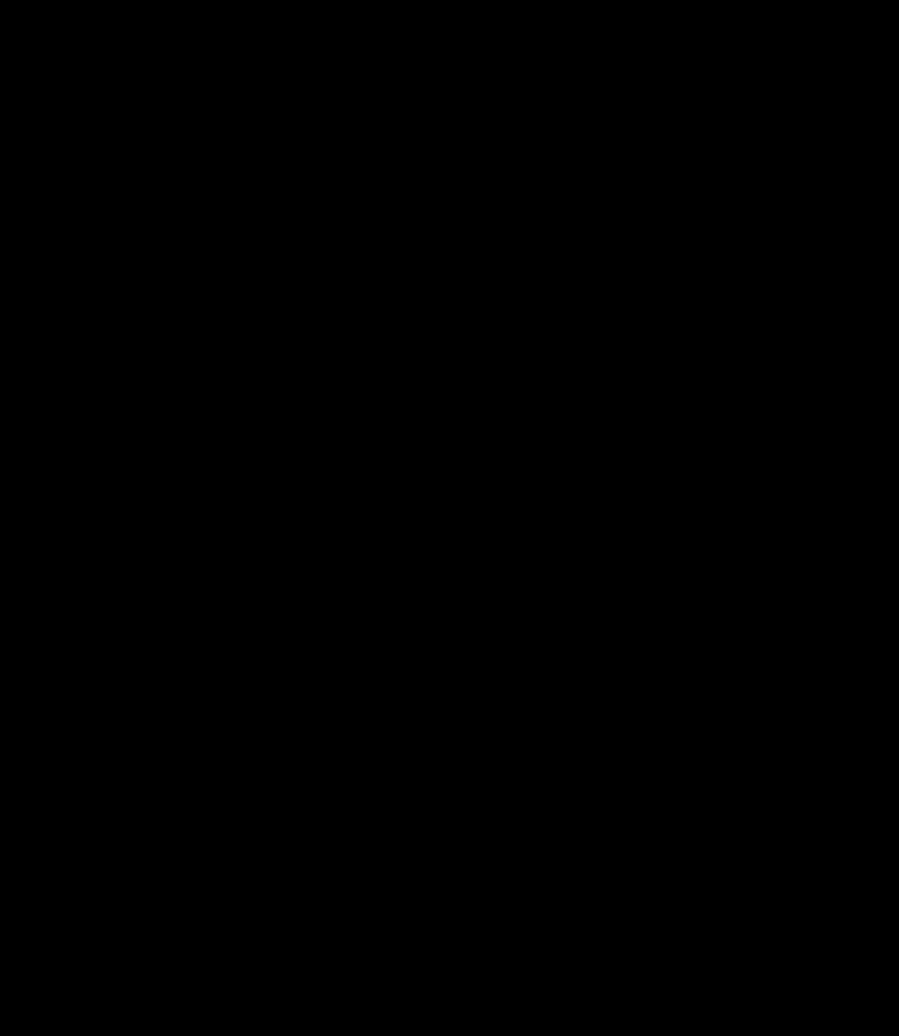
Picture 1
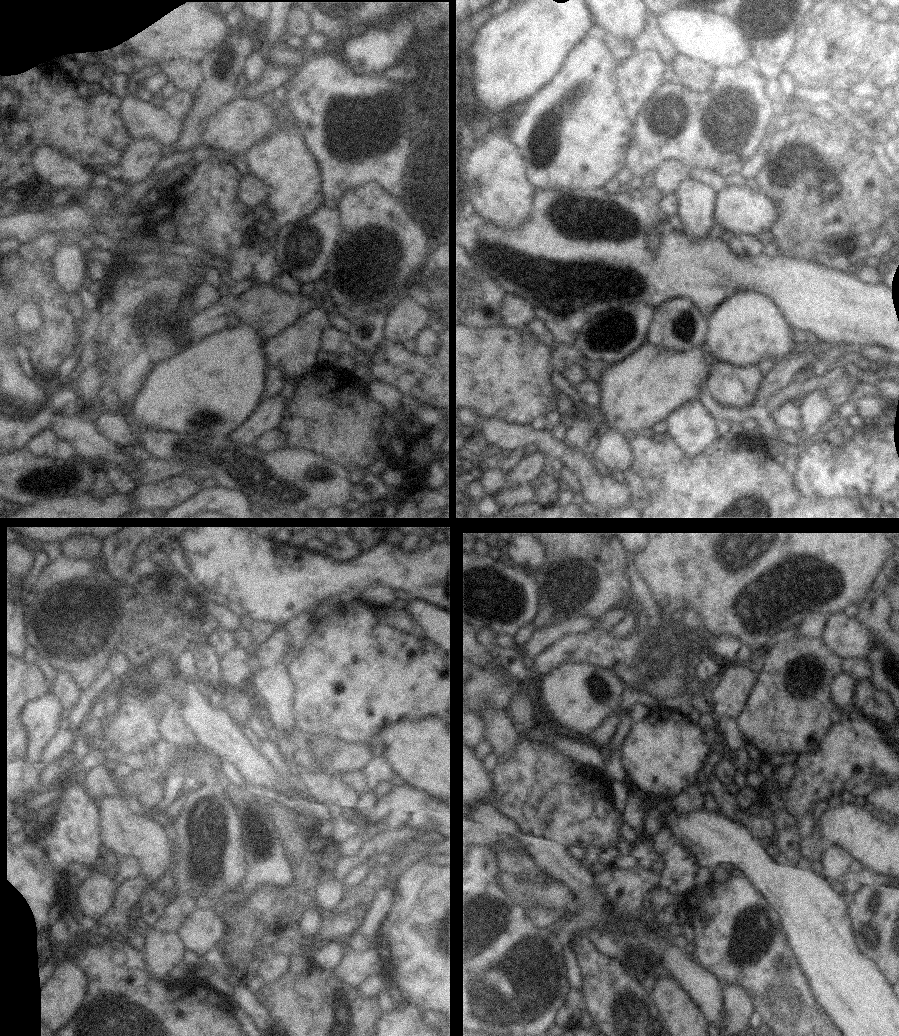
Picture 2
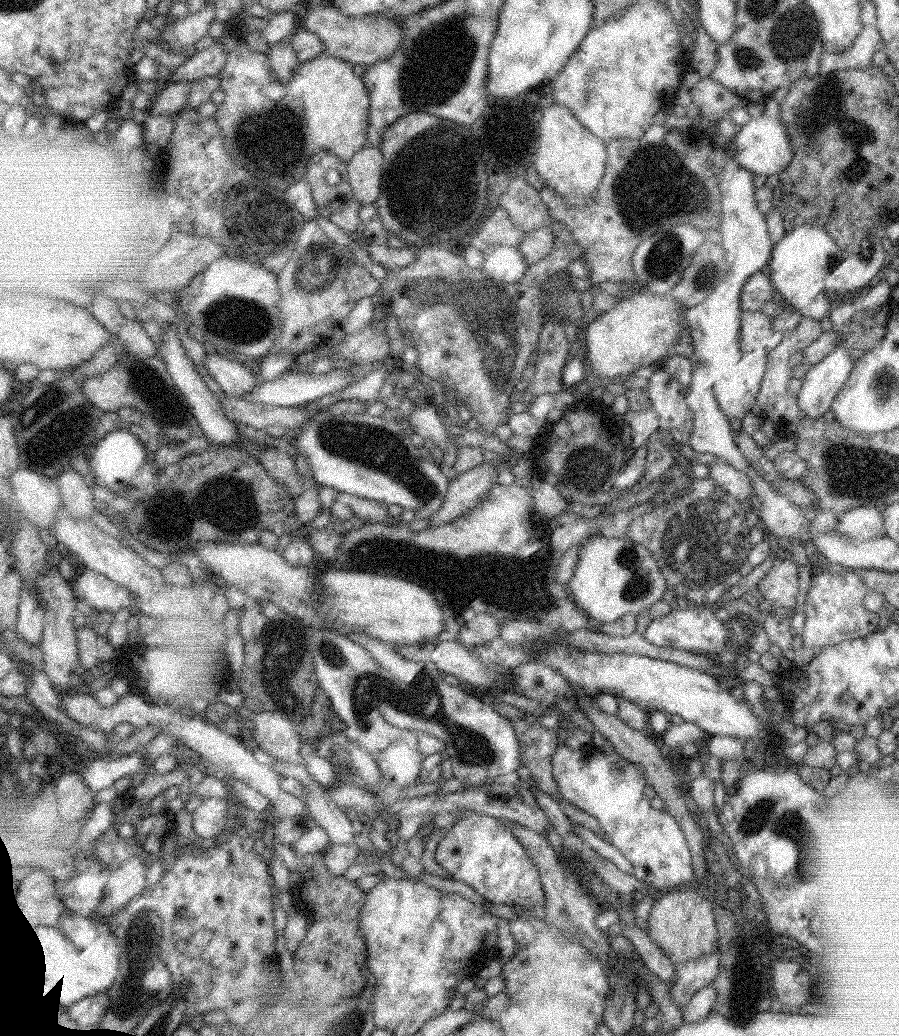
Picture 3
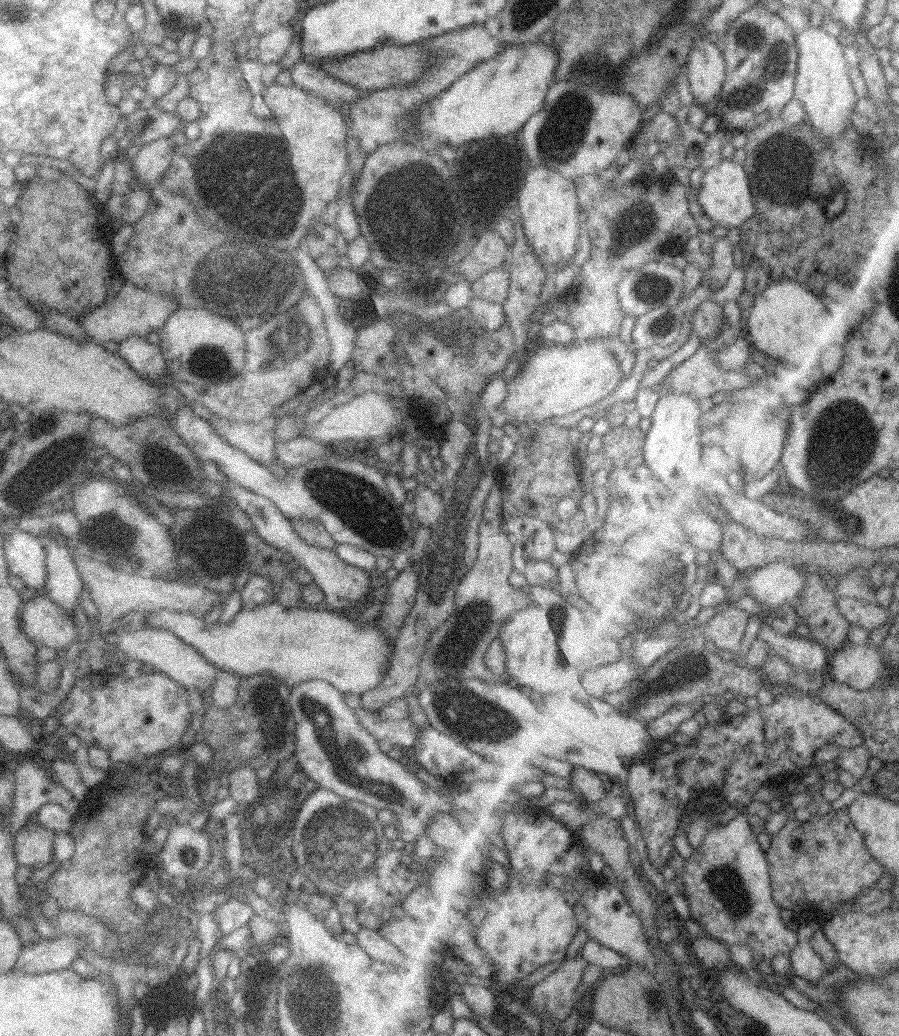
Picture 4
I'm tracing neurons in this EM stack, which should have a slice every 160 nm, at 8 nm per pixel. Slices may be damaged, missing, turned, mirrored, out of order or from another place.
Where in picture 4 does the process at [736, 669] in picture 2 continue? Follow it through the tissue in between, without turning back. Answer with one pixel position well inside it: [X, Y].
[726, 629]

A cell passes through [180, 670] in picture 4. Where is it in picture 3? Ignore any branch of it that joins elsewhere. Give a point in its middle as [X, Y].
[105, 554]

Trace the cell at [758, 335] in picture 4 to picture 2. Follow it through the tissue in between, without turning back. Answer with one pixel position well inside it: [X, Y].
[748, 328]

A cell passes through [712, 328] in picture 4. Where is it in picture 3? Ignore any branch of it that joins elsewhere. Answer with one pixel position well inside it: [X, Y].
[759, 290]

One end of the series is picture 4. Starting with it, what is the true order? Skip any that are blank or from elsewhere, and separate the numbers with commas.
4, 3, 2

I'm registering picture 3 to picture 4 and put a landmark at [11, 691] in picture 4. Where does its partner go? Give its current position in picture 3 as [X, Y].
[36, 655]

